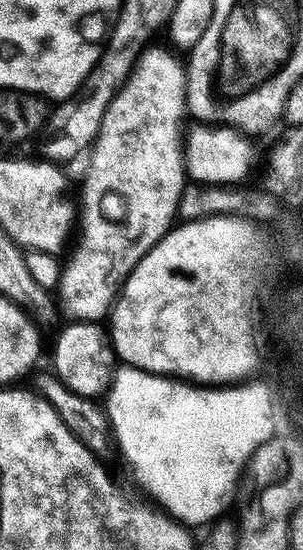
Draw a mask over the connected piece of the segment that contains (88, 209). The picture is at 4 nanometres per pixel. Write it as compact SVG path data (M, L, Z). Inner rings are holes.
M148 45L140 51L139 58L136 59L135 66L131 69L131 75L123 83L123 87L113 96L113 100L105 112L105 120L101 120L99 135L95 137L95 141L89 150L91 163L88 164L87 175L83 178L84 210L83 206L81 210L81 222L85 224L83 228L84 239L80 242L79 247L76 248L75 255L72 256L68 264L66 262L62 267L57 287L57 294L63 297L63 302L67 305L68 312L72 314L70 317L80 322L98 323L100 320L108 317L109 311L117 295L120 293L123 283L131 275L131 270L167 235L167 231L172 229L173 221L171 222L171 220L176 217L179 200L185 187L185 180L183 180L183 178L185 179L185 126L183 128L183 118L186 119L188 117L187 72L178 53L172 52L166 45L164 45L165 47L153 45ZM106 202L111 202L111 210L107 210Z

